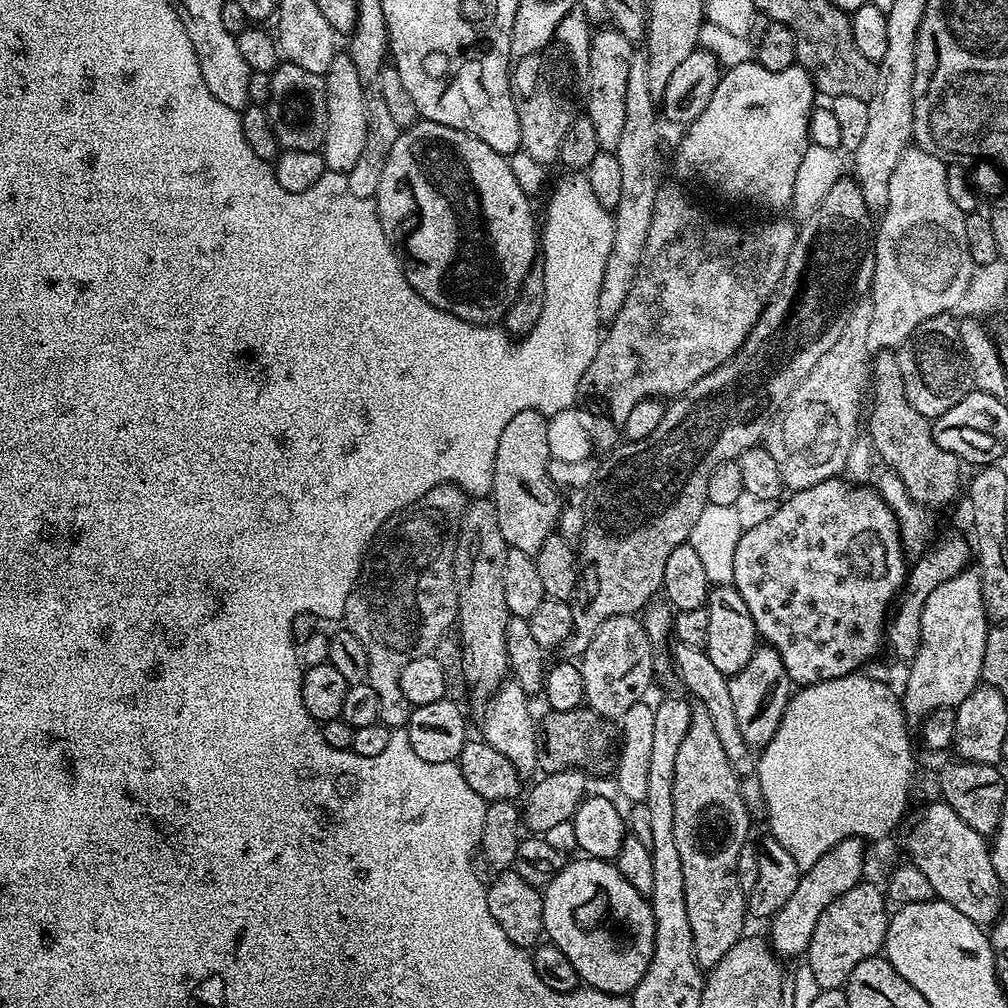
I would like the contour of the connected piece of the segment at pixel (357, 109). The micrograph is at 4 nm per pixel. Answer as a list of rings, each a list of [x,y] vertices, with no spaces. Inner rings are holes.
[[[339,51],[330,70],[325,76],[327,126],[326,138],[320,151],[323,154],[325,169],[347,175],[358,162],[368,133],[367,95],[360,75],[354,67],[353,59],[347,51]]]

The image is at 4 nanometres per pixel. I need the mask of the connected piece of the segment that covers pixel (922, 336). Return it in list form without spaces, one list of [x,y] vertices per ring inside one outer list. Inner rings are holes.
[[[942,315],[922,322],[912,337],[901,344],[895,353],[910,406],[914,406],[918,414],[929,418],[946,414],[950,406],[958,406],[958,402],[962,402],[962,398],[973,391],[972,375],[960,345],[959,327],[948,319],[947,315]]]

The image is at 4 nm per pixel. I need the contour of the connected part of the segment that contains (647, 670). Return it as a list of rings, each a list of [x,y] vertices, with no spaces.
[[[639,615],[606,618],[578,660],[584,683],[584,704],[605,721],[623,720],[630,706],[641,703],[647,697],[644,695],[652,684],[652,667],[656,664],[652,651],[653,642]]]

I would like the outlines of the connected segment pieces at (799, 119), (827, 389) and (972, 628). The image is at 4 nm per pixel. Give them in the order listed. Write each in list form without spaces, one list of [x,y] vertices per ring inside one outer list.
[[[755,59],[742,62],[738,66],[727,69],[721,75],[714,94],[710,97],[710,102],[706,105],[706,110],[694,118],[693,121],[683,129],[684,137],[680,140],[680,149],[676,152],[676,172],[681,176],[679,179],[684,180],[701,180],[708,188],[713,188],[716,192],[721,192],[728,200],[741,200],[744,204],[757,204],[760,208],[785,208],[787,209],[792,202],[794,194],[794,174],[798,174],[798,165],[802,163],[802,154],[806,154],[809,146],[808,127],[810,126],[810,116],[812,109],[817,107],[818,93],[816,85],[808,71],[799,66],[793,66],[786,70],[771,72],[766,70],[766,66],[757,64]]]
[[[868,302],[857,303],[850,314],[838,342],[822,354],[818,366],[806,374],[806,378],[794,390],[794,394],[784,405],[779,416],[768,427],[766,447],[770,457],[774,458],[783,472],[783,487],[788,490],[809,488],[823,480],[839,477],[844,472],[844,464],[853,444],[858,439],[856,431],[862,428],[862,412],[860,416],[860,399],[865,399],[866,389],[870,384],[870,322],[872,321],[872,305]]]
[[[965,570],[937,586],[922,606],[921,636],[903,677],[902,707],[905,717],[923,718],[939,708],[957,708],[982,681],[982,658],[990,621],[982,602],[982,582],[976,570]]]

